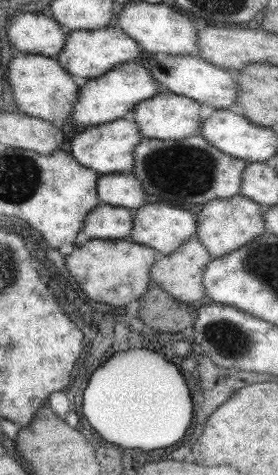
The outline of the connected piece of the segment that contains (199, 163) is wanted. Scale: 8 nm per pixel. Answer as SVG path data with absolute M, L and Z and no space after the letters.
M200 135L184 139L148 139L141 137L134 148L130 173L140 180L150 197L160 197L166 204L181 210L195 211L213 199L226 199L240 191L246 162L224 155Z

